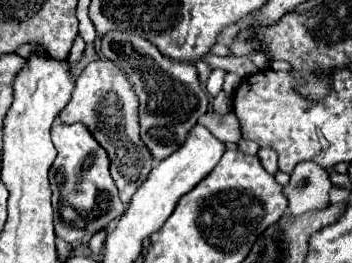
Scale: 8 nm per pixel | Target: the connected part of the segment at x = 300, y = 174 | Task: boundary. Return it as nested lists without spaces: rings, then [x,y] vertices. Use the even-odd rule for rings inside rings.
[[[299,162],[295,170],[291,172],[291,182],[285,186],[285,196],[289,200],[289,212],[291,214],[303,214],[313,208],[323,208],[329,204],[329,188],[331,180],[327,180],[327,170],[321,168],[315,162]]]

